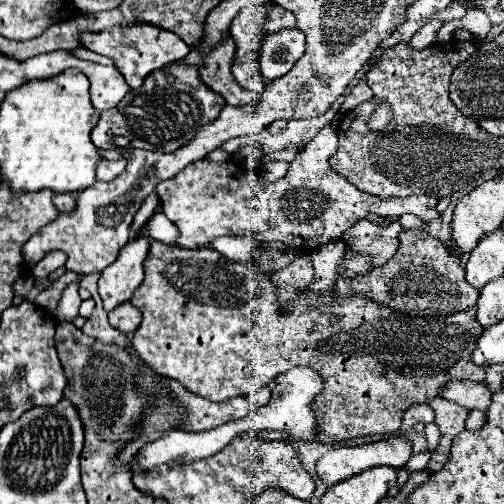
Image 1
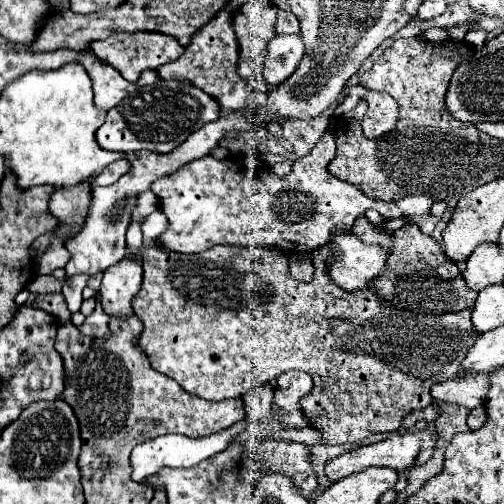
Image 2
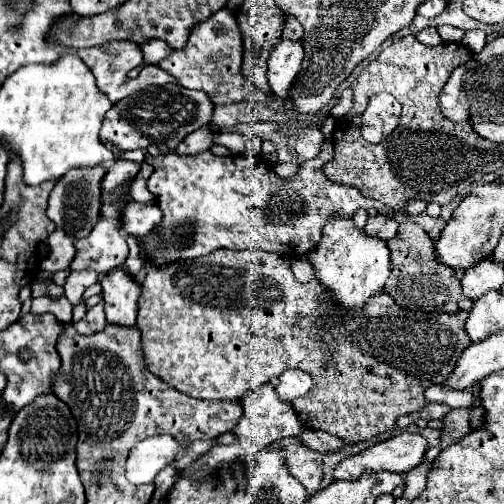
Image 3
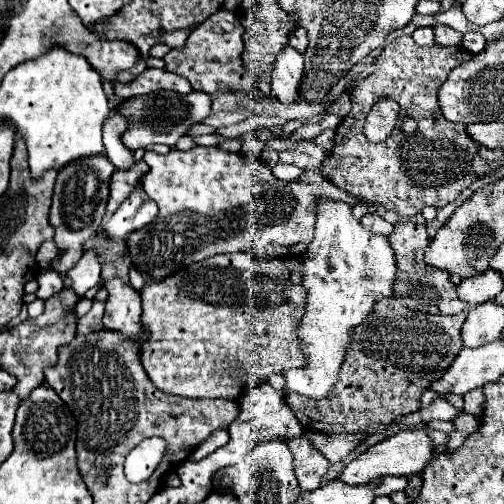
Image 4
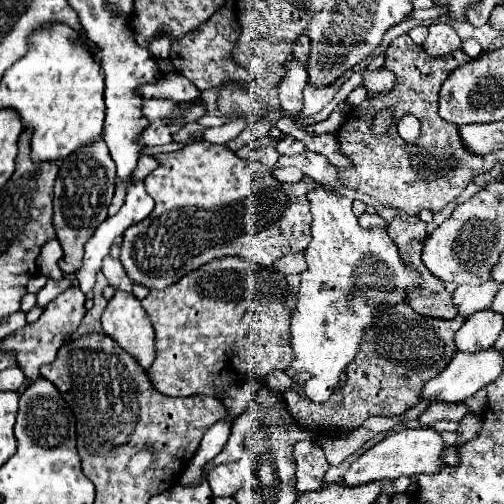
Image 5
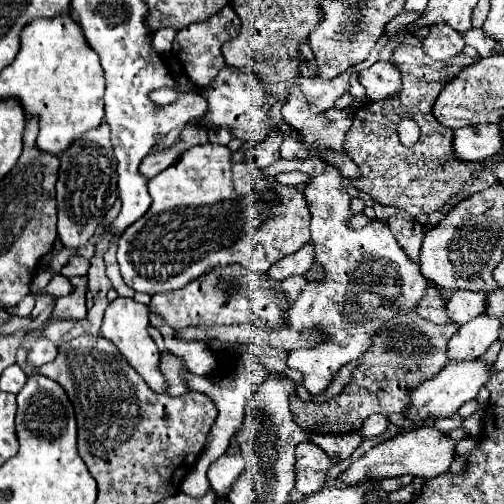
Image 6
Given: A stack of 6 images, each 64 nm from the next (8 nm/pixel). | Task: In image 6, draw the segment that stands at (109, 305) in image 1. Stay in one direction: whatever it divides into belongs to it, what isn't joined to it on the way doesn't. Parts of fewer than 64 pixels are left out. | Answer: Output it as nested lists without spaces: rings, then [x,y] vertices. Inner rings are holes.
[[[116,298],[106,308],[104,322],[102,322],[102,336],[116,344],[116,348],[126,358],[126,362],[146,380],[146,384],[156,394],[166,394],[168,384],[166,384],[162,372],[158,368],[158,364],[160,364],[160,352],[158,352],[156,342],[152,340],[152,336],[148,332],[148,326],[150,326],[150,322],[148,322],[148,308],[146,306],[134,302],[132,298]]]

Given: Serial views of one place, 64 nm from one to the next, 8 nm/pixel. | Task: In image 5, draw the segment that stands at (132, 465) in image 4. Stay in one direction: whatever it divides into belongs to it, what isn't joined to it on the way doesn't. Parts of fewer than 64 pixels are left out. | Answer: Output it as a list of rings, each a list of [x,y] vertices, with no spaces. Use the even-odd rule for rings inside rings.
[[[140,450],[128,464],[128,470],[132,472],[132,476],[140,476],[146,472],[146,468],[154,462],[154,454],[152,450]]]

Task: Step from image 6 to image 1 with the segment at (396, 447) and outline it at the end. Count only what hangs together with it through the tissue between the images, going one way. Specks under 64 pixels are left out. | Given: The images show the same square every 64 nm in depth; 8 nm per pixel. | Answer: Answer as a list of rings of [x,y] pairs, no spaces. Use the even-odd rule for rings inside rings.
[[[394,436],[390,440],[372,442],[372,444],[364,444],[364,446],[356,446],[356,448],[334,448],[318,460],[316,472],[324,480],[326,486],[334,486],[336,482],[342,482],[354,474],[364,472],[366,468],[374,468],[374,466],[390,466],[396,470],[404,468],[406,462],[410,460],[410,456],[412,456],[412,442],[406,436]]]

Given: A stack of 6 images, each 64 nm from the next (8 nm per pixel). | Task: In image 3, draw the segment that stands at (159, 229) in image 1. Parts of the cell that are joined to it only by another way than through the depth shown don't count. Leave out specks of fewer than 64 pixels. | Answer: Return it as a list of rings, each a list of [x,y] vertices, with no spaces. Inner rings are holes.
[[[128,200],[124,204],[120,218],[124,222],[124,232],[132,236],[146,236],[162,222],[162,212],[156,204],[142,204],[136,200]]]

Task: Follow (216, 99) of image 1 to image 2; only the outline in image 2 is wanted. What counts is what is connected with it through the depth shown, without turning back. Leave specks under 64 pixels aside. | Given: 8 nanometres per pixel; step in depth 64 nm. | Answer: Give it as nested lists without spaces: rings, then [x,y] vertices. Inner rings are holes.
[[[160,80],[154,88],[142,86],[134,94],[128,94],[118,106],[108,110],[104,124],[98,128],[96,138],[104,150],[138,152],[152,150],[160,154],[172,152],[180,146],[192,132],[208,122],[220,118],[220,104],[212,100],[204,90],[180,82]]]

